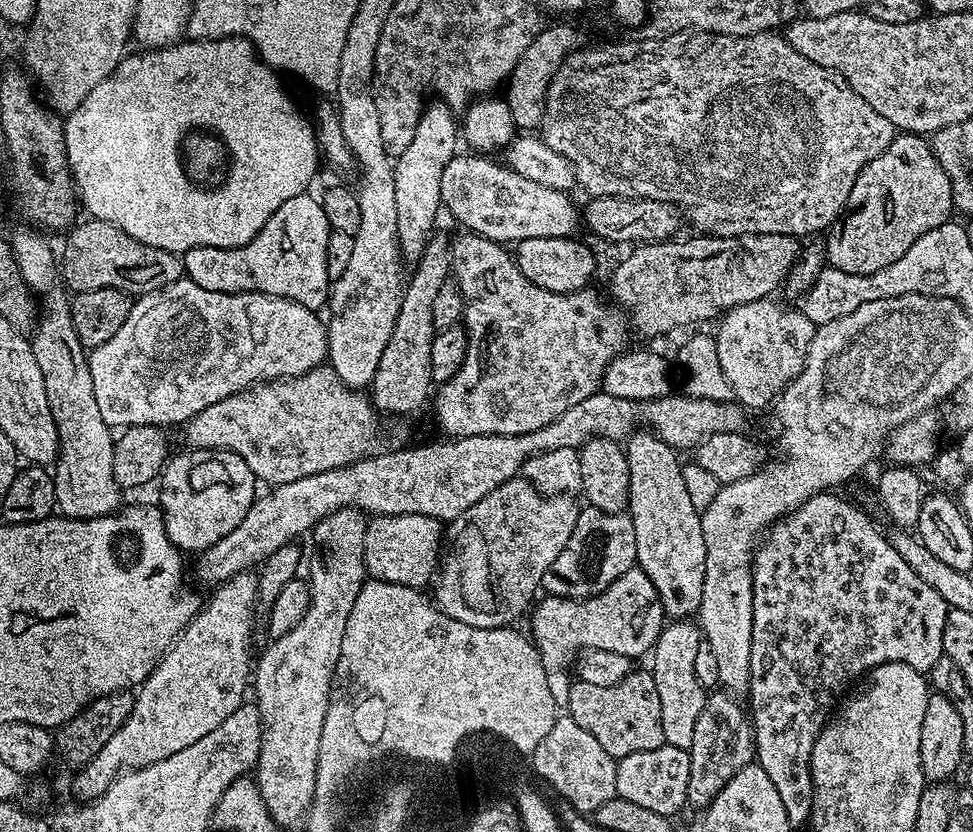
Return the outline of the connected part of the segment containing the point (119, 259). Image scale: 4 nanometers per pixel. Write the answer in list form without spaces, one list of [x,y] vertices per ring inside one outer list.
[[[88,218],[85,221],[85,224],[77,223],[67,233],[64,256],[62,252],[58,260],[63,283],[65,280],[73,293],[117,288],[139,298],[148,292],[162,290],[185,275],[184,261],[177,253],[138,242],[138,238],[105,220]]]

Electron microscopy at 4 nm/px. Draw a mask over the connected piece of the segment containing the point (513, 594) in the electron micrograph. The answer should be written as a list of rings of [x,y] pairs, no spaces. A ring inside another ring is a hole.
[[[523,478],[508,480],[484,498],[470,506],[461,516],[451,521],[446,528],[446,536],[460,553],[456,560],[460,563],[459,592],[468,592],[468,604],[476,616],[468,616],[475,628],[502,628],[515,625],[520,615],[527,613],[537,599],[536,591],[541,591],[544,577],[548,575],[554,558],[562,554],[562,546],[570,542],[570,534],[580,513],[575,499],[563,496],[542,496],[530,481]]]

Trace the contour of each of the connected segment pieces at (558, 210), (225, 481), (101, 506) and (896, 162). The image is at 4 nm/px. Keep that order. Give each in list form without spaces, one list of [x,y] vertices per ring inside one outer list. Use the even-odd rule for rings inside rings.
[[[457,154],[442,170],[440,183],[440,202],[454,219],[465,224],[469,233],[485,236],[488,240],[497,242],[519,242],[526,238],[554,238],[555,236],[572,236],[575,233],[576,220],[578,224],[578,208],[572,205],[572,200],[566,192],[558,192],[536,184],[513,172],[503,163],[495,164],[487,155]]]
[[[184,450],[181,456],[173,455],[165,463],[162,475],[159,477],[160,501],[164,530],[173,547],[180,549],[181,553],[199,554],[208,547],[217,543],[230,530],[234,530],[245,517],[252,501],[258,496],[258,481],[256,475],[238,458],[238,454],[223,450]]]
[[[44,320],[38,324],[30,343],[38,370],[42,370],[42,382],[46,382],[46,402],[60,439],[58,459],[54,464],[56,507],[59,515],[69,520],[110,516],[122,504],[122,489],[114,478],[116,445],[113,429],[98,411],[98,402],[94,402],[94,382],[90,382],[86,350],[78,342],[71,320]]]
[[[898,134],[861,170],[854,182],[854,190],[850,190],[848,207],[839,221],[832,225],[827,233],[828,262],[831,267],[842,270],[846,274],[874,274],[890,262],[898,262],[922,234],[930,234],[938,226],[949,223],[953,215],[952,187],[946,170],[938,162],[931,143],[920,134]]]

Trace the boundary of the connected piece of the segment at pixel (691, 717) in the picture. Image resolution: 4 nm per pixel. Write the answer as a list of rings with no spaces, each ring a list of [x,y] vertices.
[[[676,618],[665,623],[656,640],[656,647],[651,653],[650,671],[654,686],[658,686],[658,698],[662,702],[662,734],[665,744],[689,748],[694,742],[694,722],[702,714],[706,699],[706,689],[700,684],[694,672],[694,658],[702,643],[702,633],[695,623],[688,618]]]

